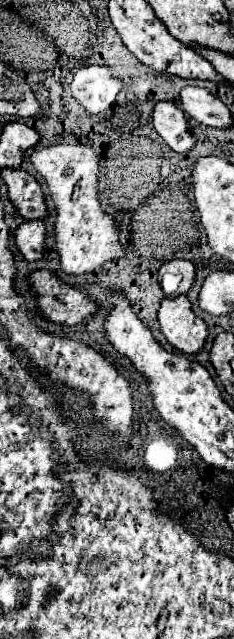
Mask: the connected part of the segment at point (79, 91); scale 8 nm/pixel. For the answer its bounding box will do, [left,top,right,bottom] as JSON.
[70,64,122,114]

